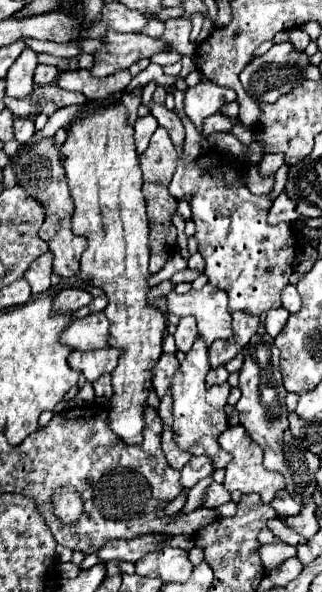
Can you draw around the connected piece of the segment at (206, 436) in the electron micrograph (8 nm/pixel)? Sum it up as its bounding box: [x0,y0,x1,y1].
[172,338,230,470]

